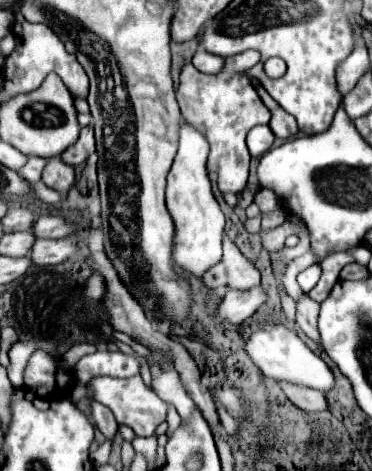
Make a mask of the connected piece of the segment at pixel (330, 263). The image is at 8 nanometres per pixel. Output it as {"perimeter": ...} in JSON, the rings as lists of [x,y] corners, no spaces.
{"perimeter":[[[332,253],[326,259],[320,261],[322,265],[322,277],[318,281],[318,285],[308,293],[308,297],[312,297],[314,301],[324,301],[332,289],[332,285],[338,281],[340,277],[340,269],[348,263],[354,263],[354,259],[348,253]]]}

